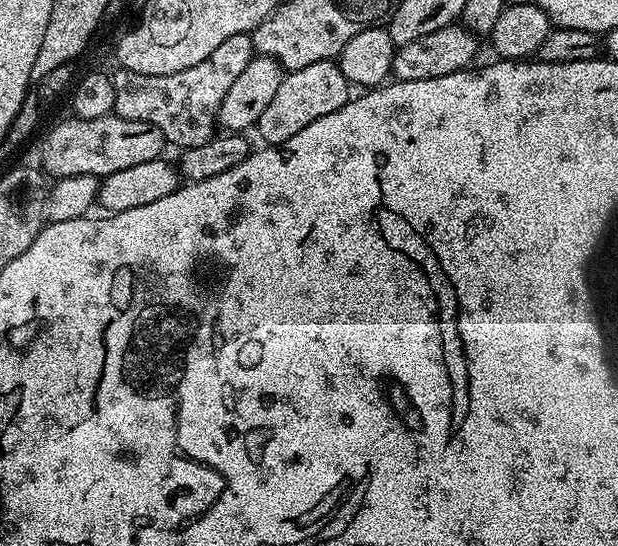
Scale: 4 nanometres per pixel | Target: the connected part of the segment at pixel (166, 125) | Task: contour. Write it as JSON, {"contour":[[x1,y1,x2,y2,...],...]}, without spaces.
{"contour":[[251,34,226,37,206,61,190,65,190,69,165,75,134,73,116,69,111,72,114,85,114,112,130,121,142,121,154,125,164,134,165,140,176,149,206,145,218,131,218,116,222,97,234,85,242,69,254,58]]}

